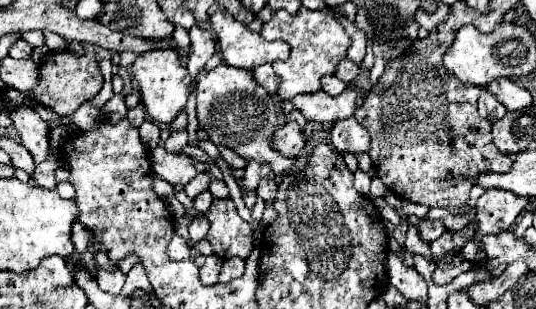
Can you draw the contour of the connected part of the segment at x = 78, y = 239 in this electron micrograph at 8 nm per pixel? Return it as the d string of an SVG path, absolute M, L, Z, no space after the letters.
M76 222L76 226L74 226L74 232L72 232L72 242L74 242L74 246L76 246L76 256L80 258L80 254L84 252L84 246L88 244L88 234L86 234L86 230Z

